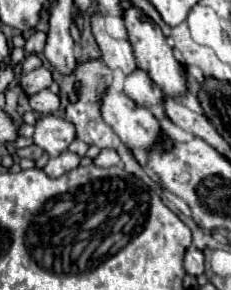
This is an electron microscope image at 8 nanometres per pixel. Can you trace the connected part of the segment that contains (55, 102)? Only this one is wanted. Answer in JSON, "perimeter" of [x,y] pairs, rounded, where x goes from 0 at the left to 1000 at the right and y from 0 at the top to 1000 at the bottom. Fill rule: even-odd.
{"perimeter":[[[186,307],[152,328],[134,328],[126,355],[134,355],[143,383],[160,383],[177,397],[212,397],[212,390],[238,390],[255,376],[255,328],[221,321],[212,307]]]}

